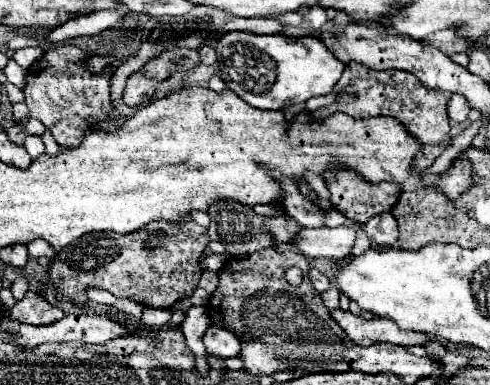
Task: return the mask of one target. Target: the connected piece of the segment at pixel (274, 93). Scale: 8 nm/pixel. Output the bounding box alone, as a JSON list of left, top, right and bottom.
[216,31,344,109]

